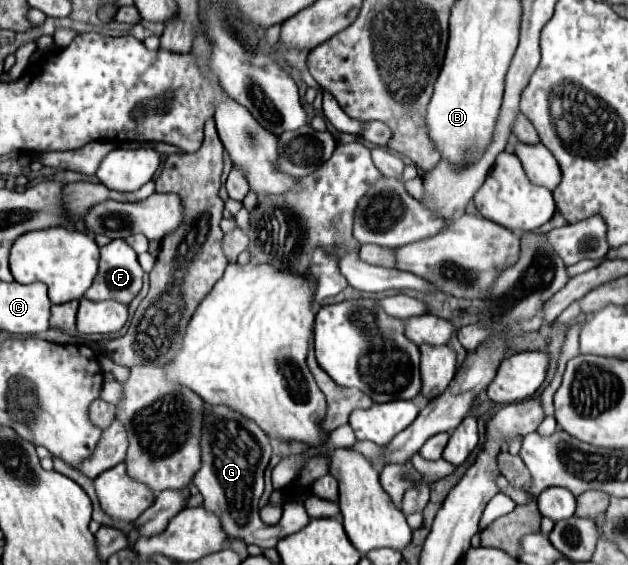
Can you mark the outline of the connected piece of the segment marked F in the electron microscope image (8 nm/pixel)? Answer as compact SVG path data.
M111 240L107 246L101 248L101 260L99 260L99 272L93 280L93 286L83 294L87 300L115 300L125 306L139 294L143 284L143 268L137 262L135 250L125 240Z

